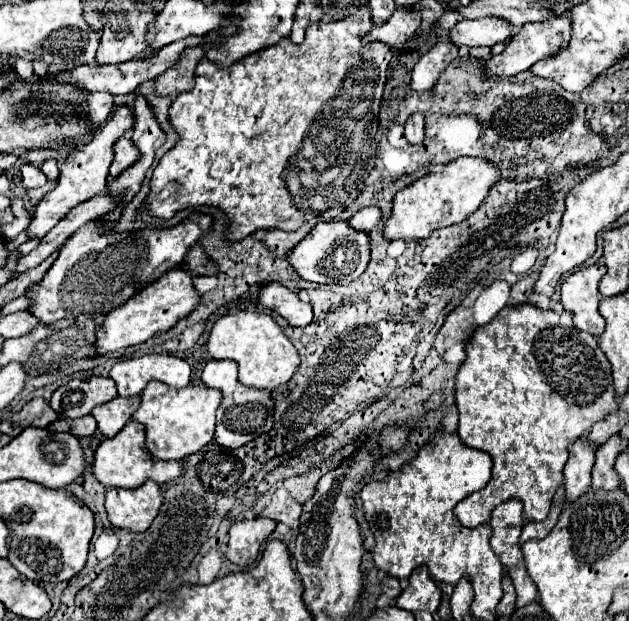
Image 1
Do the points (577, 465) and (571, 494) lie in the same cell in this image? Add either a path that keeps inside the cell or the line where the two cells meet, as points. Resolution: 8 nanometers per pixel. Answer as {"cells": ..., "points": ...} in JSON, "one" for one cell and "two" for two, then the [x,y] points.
{"cells":"one","points":[[570,488]]}

